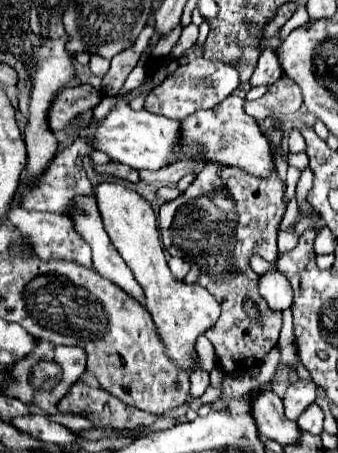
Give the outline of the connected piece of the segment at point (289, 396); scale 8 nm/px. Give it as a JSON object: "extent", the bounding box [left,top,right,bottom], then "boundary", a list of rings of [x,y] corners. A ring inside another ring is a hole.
{"extent":[265,380,317,420],"boundary":[[[274,380],[272,382],[273,384],[275,384],[275,390],[272,389],[272,385],[265,385],[266,388],[271,389],[273,392],[275,392],[275,394],[277,394],[282,400],[283,400],[283,406],[285,406],[285,418],[289,418],[289,420],[297,420],[297,418],[299,418],[299,416],[301,416],[301,412],[303,412],[303,410],[305,410],[305,408],[307,408],[307,406],[309,406],[309,404],[313,404],[313,402],[315,402],[315,398],[317,398],[317,396],[315,396],[315,388],[317,388],[317,386],[315,386],[315,384],[313,384],[313,382],[303,382],[303,380],[299,380],[299,382],[297,382],[297,384],[288,384],[288,388],[287,388],[287,383],[278,381],[278,380]]]}

